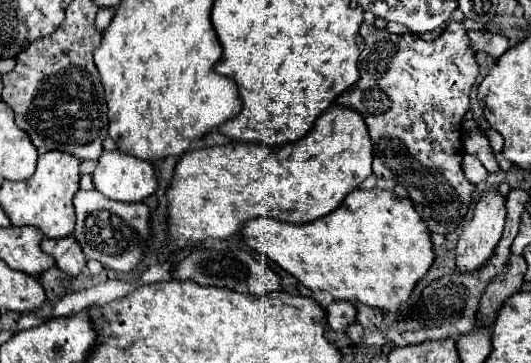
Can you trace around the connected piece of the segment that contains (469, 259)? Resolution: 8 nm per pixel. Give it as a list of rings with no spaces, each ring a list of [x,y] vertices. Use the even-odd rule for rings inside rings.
[[[489,191],[475,205],[475,215],[457,241],[457,269],[465,273],[475,273],[483,269],[495,253],[497,243],[501,241],[503,225],[505,199],[497,191]]]

